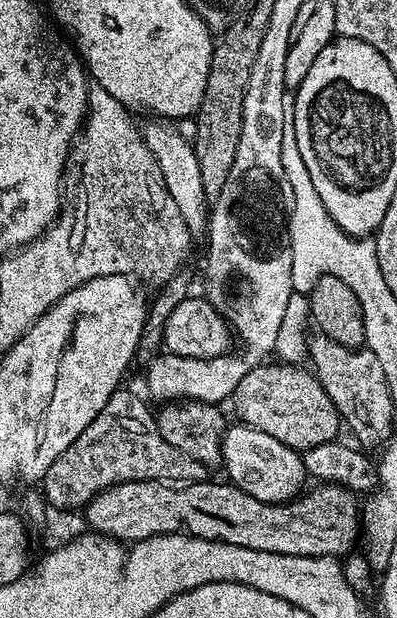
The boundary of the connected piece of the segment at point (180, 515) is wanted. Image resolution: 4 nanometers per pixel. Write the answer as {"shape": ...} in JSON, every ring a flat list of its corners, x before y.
{"shape":[[230,481,189,482,172,484,170,482,122,482,111,486,85,507,87,522,96,534,113,538,116,542,134,544,151,538,154,534,192,534,194,538,204,538,225,544,237,544,241,548,253,548,257,552,277,552,281,556,309,556,310,558,342,559,342,554,350,552,361,538,360,507,355,506,356,495,343,486,315,484,311,491,300,493,289,502,262,502,249,496]]}

